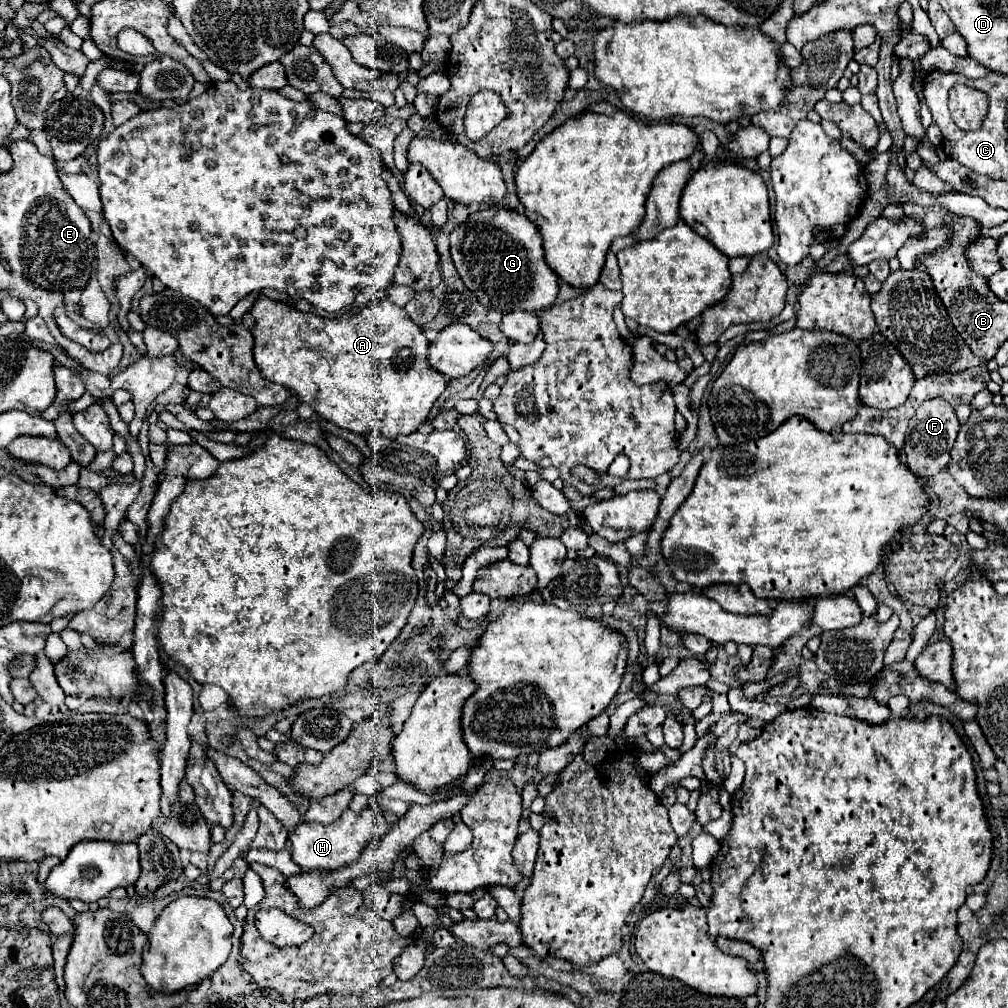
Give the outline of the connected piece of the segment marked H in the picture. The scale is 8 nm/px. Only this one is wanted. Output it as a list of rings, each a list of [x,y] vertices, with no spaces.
[[[370,806],[360,812],[354,812],[348,808],[342,812],[338,822],[336,824],[332,822],[330,826],[302,822],[294,830],[294,834],[290,834],[292,858],[302,866],[304,872],[318,870],[318,868],[336,870],[340,866],[348,866],[348,864],[356,862],[356,858],[360,858],[360,854],[364,852],[364,846],[368,846],[368,842],[372,842],[376,838],[382,838],[384,834],[388,834],[388,830],[390,830],[390,824],[382,816],[382,812],[378,812]]]

